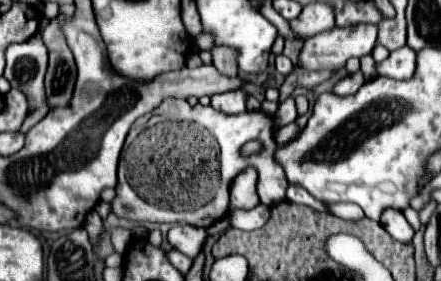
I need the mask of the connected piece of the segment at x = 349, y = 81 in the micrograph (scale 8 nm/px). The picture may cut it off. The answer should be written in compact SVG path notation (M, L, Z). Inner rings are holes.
M356 71L356 73L344 77L342 81L338 81L338 83L334 85L332 93L342 95L342 97L344 97L344 95L354 95L362 85L364 85L364 75L362 75L362 71Z

